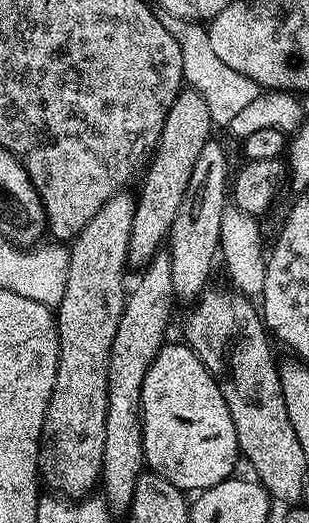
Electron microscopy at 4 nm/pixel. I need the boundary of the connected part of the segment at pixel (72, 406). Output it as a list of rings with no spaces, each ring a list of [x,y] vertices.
[[[116,193],[110,195],[108,199],[102,200],[97,209],[97,213],[93,218],[88,219],[82,227],[79,228],[74,236],[75,244],[69,247],[71,252],[71,260],[69,261],[69,273],[67,274],[67,289],[65,297],[59,303],[57,308],[57,322],[59,325],[59,368],[57,369],[57,377],[55,378],[55,388],[51,394],[51,400],[47,406],[47,420],[43,423],[43,437],[39,449],[39,477],[44,488],[47,487],[55,495],[60,495],[63,499],[71,499],[67,501],[82,501],[92,494],[91,491],[96,490],[97,484],[100,482],[103,471],[103,441],[105,429],[105,417],[107,416],[107,366],[111,360],[111,346],[117,334],[118,321],[122,317],[125,302],[125,289],[123,291],[123,267],[127,260],[127,245],[129,243],[129,233],[133,229],[133,213],[135,212],[136,196],[122,195]]]

